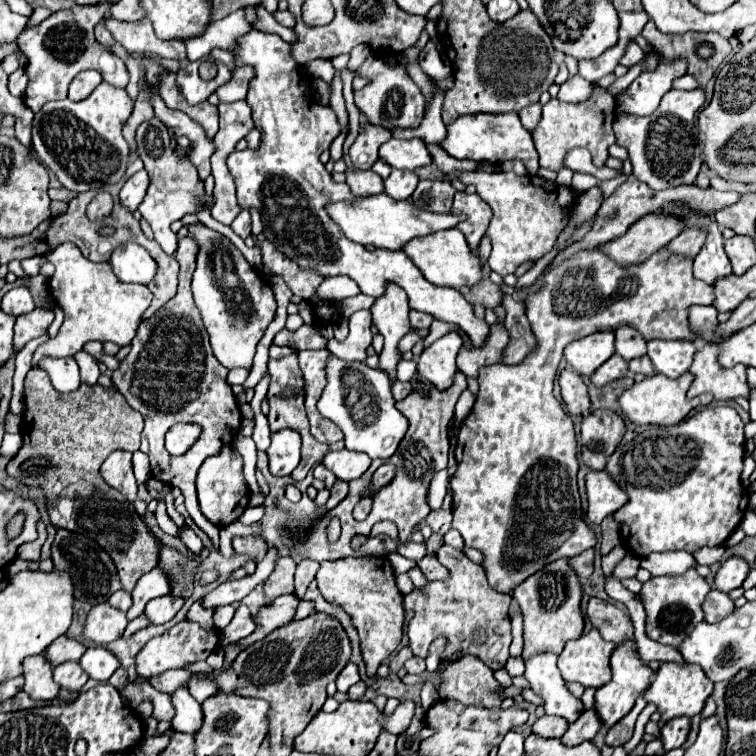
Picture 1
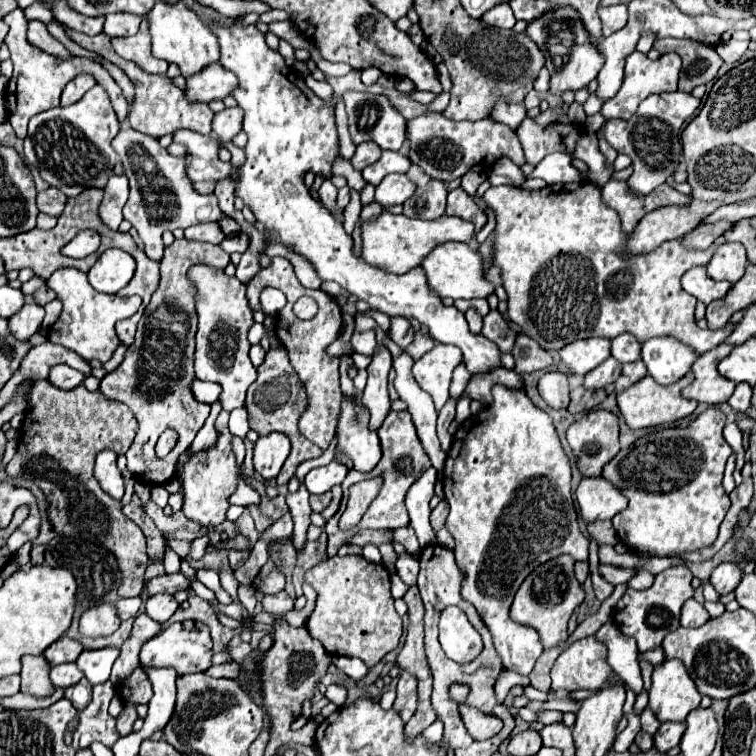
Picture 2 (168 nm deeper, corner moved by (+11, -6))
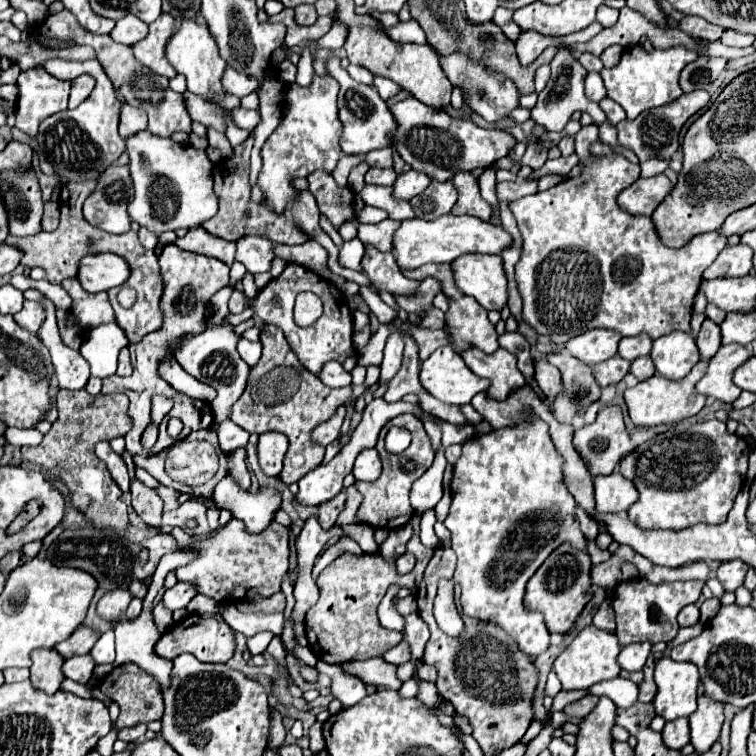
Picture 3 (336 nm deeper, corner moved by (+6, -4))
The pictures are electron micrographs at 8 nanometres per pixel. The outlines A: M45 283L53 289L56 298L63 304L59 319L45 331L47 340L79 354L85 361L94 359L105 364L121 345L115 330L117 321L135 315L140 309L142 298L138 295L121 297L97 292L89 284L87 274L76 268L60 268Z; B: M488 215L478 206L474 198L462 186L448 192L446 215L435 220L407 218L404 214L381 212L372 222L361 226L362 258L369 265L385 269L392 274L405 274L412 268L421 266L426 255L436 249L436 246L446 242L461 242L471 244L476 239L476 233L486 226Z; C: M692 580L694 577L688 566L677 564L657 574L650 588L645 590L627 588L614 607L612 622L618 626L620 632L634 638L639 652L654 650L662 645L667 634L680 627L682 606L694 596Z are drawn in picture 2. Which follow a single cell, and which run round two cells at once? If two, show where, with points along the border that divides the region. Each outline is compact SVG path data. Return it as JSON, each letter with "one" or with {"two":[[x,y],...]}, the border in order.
{"A":"one","B":{"two":[[446,215],[454,215],[470,221],[476,232]]},"C":"one"}

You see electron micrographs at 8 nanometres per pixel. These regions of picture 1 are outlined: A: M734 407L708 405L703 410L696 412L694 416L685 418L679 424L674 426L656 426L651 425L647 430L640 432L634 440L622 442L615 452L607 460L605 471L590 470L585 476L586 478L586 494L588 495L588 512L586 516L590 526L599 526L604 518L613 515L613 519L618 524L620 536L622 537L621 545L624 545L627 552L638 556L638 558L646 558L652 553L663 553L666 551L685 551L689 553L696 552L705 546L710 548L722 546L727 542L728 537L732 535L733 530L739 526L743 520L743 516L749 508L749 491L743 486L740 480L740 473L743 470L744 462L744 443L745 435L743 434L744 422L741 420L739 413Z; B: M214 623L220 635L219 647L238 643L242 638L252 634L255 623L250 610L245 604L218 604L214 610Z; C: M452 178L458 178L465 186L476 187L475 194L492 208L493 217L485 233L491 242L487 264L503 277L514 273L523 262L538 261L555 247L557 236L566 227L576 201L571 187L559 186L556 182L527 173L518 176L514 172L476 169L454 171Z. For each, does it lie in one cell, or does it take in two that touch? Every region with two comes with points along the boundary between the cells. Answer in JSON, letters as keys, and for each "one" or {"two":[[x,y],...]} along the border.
{"A":{"two":[[605,470],[628,498],[612,514]]},"B":{"two":[[235,606],[235,612],[231,620],[218,631]]},"C":"one"}

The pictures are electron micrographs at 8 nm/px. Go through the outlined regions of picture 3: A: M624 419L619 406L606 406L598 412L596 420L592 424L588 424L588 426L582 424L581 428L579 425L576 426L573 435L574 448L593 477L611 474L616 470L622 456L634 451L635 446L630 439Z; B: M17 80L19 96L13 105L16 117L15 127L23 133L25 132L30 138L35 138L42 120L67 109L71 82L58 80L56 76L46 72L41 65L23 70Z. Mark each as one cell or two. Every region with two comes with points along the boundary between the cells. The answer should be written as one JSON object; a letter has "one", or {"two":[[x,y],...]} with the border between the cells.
{"A":"one","B":"one"}

